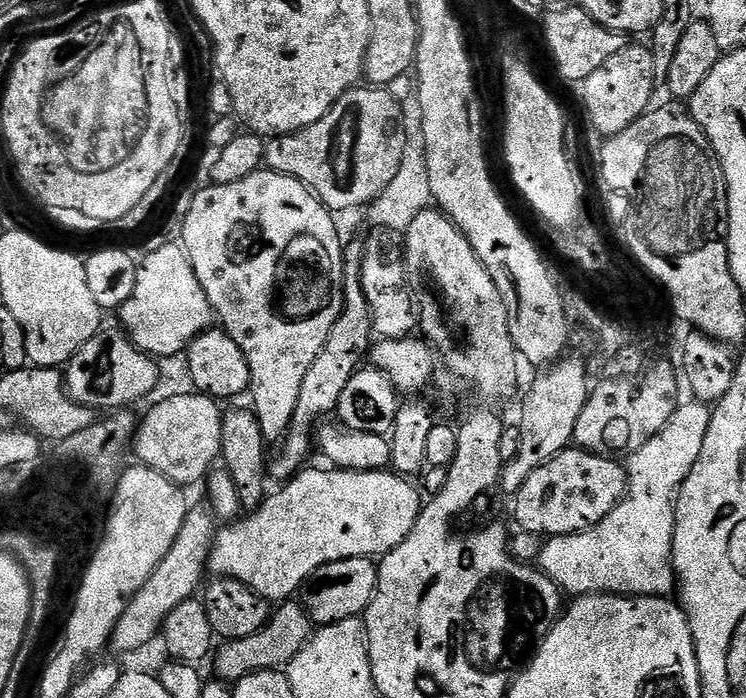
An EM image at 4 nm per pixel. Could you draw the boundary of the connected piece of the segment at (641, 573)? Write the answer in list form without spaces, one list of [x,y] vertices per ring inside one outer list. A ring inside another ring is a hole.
[[[695,398],[689,399],[689,401],[689,404],[681,403],[676,407],[670,422],[666,422],[666,426],[662,426],[662,430],[658,430],[658,434],[654,434],[654,438],[650,438],[650,442],[646,442],[646,446],[639,448],[633,456],[627,457],[628,490],[624,493],[624,499],[616,505],[614,510],[610,510],[610,514],[606,514],[606,518],[602,518],[602,522],[598,522],[587,532],[575,532],[569,536],[551,537],[541,547],[538,561],[539,571],[545,572],[560,587],[561,593],[568,595],[569,592],[569,597],[572,598],[582,596],[662,596],[668,598],[677,591],[676,571],[672,569],[672,535],[676,529],[676,499],[680,497],[680,487],[684,485],[688,475],[694,470],[699,455],[702,454],[702,448],[706,443],[706,432],[710,430],[710,420],[712,418],[712,408],[709,405],[703,404],[701,400]]]

